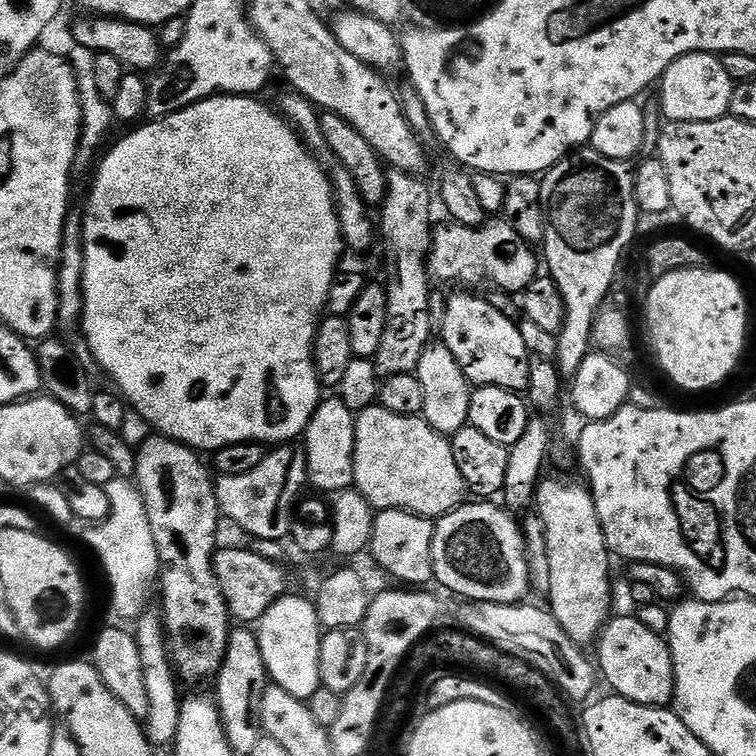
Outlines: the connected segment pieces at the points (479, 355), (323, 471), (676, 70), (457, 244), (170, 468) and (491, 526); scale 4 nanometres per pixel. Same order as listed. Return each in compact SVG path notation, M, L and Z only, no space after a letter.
M456 290L444 308L442 342L458 358L462 374L473 384L485 388L498 386L511 392L523 393L528 387L529 353L519 326L504 312L499 312L488 300L471 296L471 291Z
M338 398L321 399L302 437L302 447L308 463L308 484L320 492L345 492L355 485L354 446L356 445L356 416Z
M695 52L678 58L658 81L659 111L668 122L710 122L721 120L732 111L734 82L726 74L726 66L719 55Z
M503 218L485 219L481 228L467 228L455 222L448 222L445 228L437 227L432 233L432 241L427 255L429 277L452 286L472 286L468 284L493 284L504 292L522 294L538 275L538 252L527 244Z
M152 434L149 440L141 442L135 449L136 474L134 483L140 489L150 530L154 530L154 546L158 546L160 574L158 577L158 596L164 599L162 623L164 637L168 639L168 655L175 675L188 684L211 681L219 673L226 658L230 617L228 607L222 598L218 578L214 574L212 557L217 551L216 531L222 525L220 507L216 501L216 485L209 465L199 460L197 453L186 444L171 440L163 434Z
M465 502L452 512L447 512L445 516L439 517L435 521L436 533L432 539L432 574L435 583L440 583L442 587L449 588L452 592L457 592L463 599L468 602L480 601L482 603L496 604L519 604L525 599L524 595L529 595L530 585L528 582L528 559L526 558L526 550L524 549L524 534L521 525L518 523L517 517L513 513L505 510L496 502Z

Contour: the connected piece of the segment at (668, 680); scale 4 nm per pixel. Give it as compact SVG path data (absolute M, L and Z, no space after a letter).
M613 615L600 632L595 648L599 675L603 683L605 680L612 687L609 689L615 695L651 708L667 708L671 705L674 662L665 637L654 634L654 630L646 630L635 615Z

